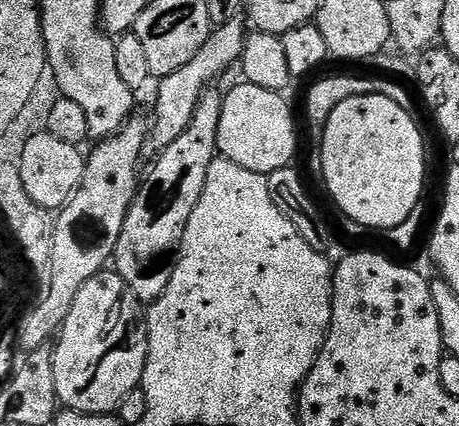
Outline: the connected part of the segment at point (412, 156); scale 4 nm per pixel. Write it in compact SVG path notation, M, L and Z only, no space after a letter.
M379 94L371 96L351 96L346 98L346 102L338 102L326 122L324 131L319 137L320 140L320 168L324 171L324 184L328 187L328 192L332 195L332 200L353 220L356 224L361 224L364 228L385 228L391 230L402 226L406 218L410 218L420 204L420 195L424 192L424 136L420 133L420 128L416 125L413 113L409 109L402 107L399 100L391 100Z

